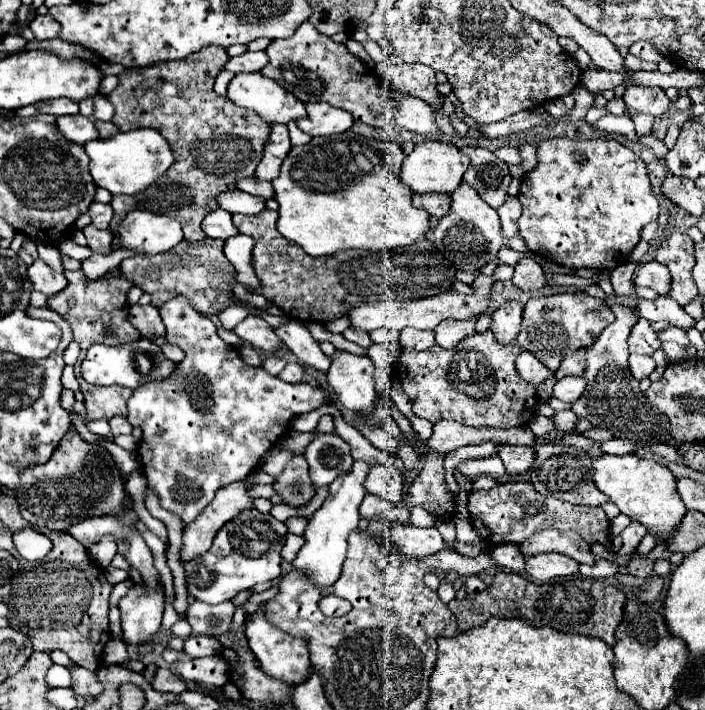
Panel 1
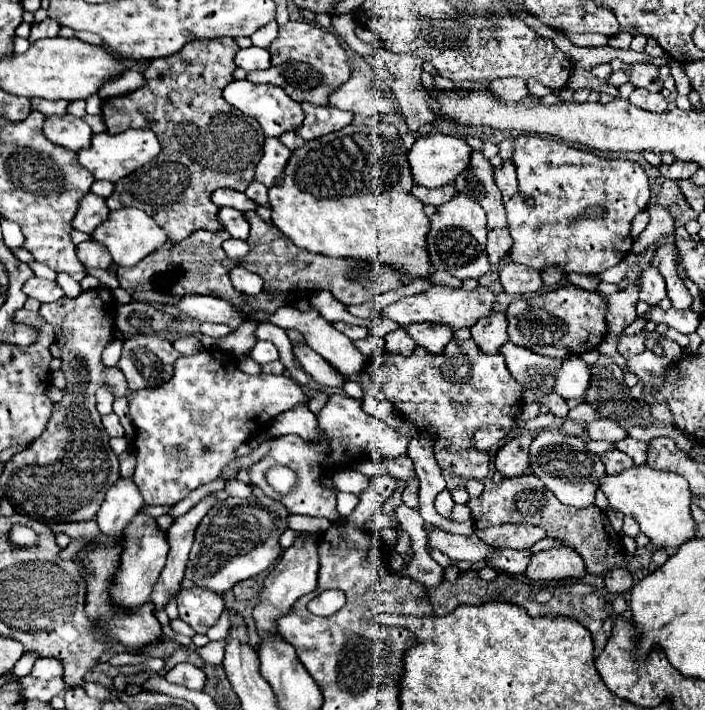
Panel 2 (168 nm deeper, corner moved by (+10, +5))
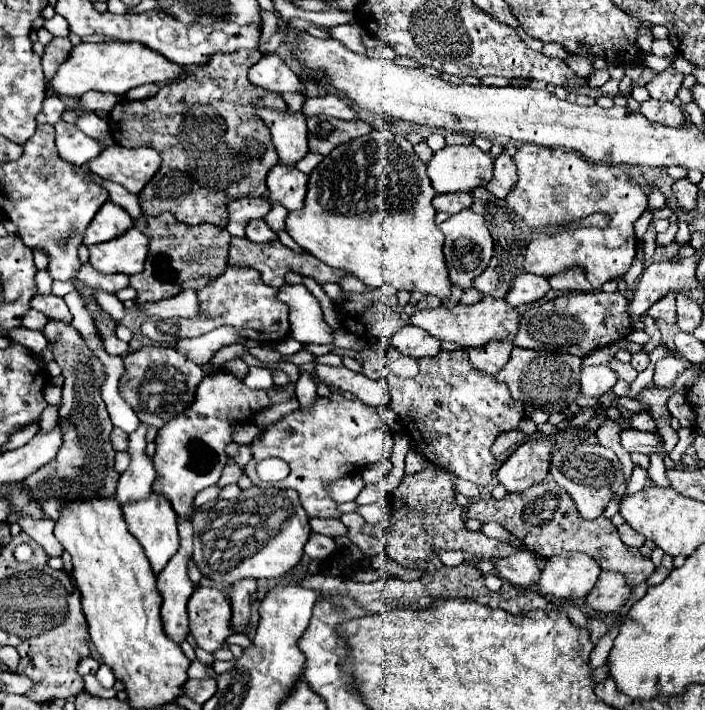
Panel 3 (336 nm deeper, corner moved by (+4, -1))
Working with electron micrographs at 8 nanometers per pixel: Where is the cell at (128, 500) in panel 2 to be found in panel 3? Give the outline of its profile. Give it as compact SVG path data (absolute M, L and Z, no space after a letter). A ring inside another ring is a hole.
M140 422L136 432L130 434L128 452L132 456L132 462L130 462L128 470L120 476L118 490L116 490L116 500L120 502L120 506L124 506L128 502L144 500L148 494L152 494L150 486L156 478L156 472L154 472L152 460L146 458L146 454L144 454L146 432L148 432L148 426Z

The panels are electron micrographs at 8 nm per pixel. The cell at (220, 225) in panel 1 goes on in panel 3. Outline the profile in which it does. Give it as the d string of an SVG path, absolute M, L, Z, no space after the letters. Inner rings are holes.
M250 220L248 228L246 228L246 236L252 242L276 240L276 232L272 232L272 228L268 228L268 224L264 220Z

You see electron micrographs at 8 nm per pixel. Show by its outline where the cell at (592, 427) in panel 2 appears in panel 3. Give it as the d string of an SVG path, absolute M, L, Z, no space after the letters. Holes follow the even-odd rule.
M634 428L622 430L620 432L620 444L624 450L632 452L640 452L640 454L652 454L656 452L656 444L660 442L658 434L650 434L650 432L640 432Z

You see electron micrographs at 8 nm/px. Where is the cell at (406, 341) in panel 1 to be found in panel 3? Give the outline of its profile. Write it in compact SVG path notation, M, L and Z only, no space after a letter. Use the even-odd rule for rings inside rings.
M388 348L386 352L388 368L402 378L412 378L418 374L418 360L412 356L404 356L402 352L396 352L396 348Z

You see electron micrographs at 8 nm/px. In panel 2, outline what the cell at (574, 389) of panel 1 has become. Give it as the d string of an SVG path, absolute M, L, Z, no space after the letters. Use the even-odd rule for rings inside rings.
M566 358L558 378L556 378L556 394L562 398L580 398L588 392L590 386L590 368L582 358Z

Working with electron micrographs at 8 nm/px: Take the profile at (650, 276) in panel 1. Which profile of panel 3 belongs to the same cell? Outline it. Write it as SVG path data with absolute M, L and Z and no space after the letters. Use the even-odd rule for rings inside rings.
M664 296L656 304L652 304L652 308L648 310L648 316L652 316L654 320L670 322L670 324L676 322L676 300L674 300L674 296Z

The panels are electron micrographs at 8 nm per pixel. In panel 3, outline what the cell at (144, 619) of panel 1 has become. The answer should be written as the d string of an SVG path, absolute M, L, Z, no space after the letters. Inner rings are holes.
M150 494L146 500L142 502L132 502L126 504L122 508L124 512L124 520L128 524L130 534L140 542L140 546L144 548L146 558L150 560L150 566L154 570L154 574L160 574L160 570L164 570L164 566L168 564L168 560L178 552L178 530L176 530L176 512L170 508L170 502L164 500L158 494Z

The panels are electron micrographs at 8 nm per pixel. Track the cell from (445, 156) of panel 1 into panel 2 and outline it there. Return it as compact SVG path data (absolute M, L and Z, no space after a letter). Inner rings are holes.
M432 134L418 138L408 154L416 184L440 188L452 184L470 166L472 148L456 136Z

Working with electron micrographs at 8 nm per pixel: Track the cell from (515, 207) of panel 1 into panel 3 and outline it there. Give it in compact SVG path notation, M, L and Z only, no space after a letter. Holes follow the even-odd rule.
M500 154L494 162L494 178L486 184L486 188L496 196L496 198L506 198L508 192L516 186L518 174L512 158L508 154Z

